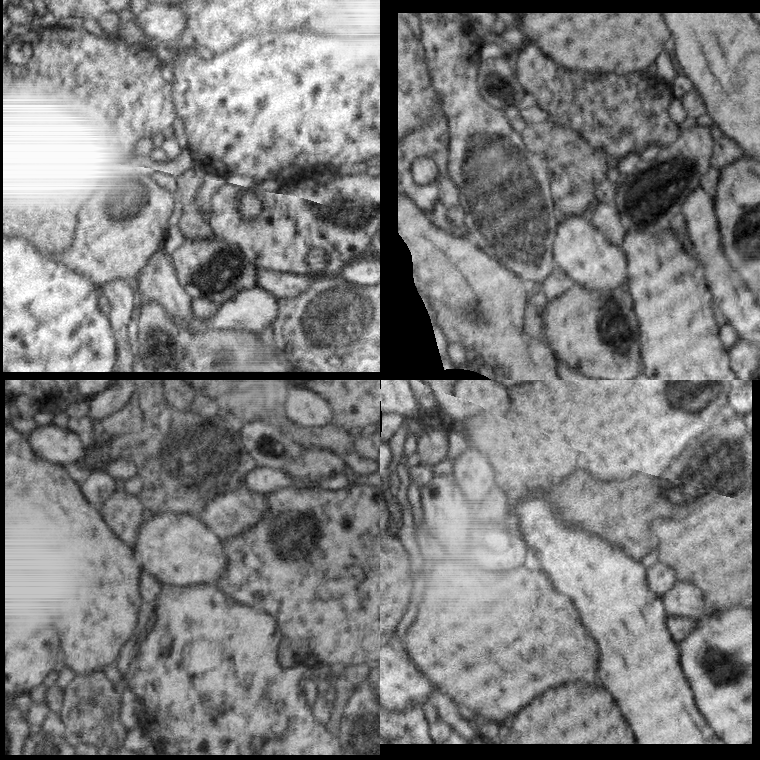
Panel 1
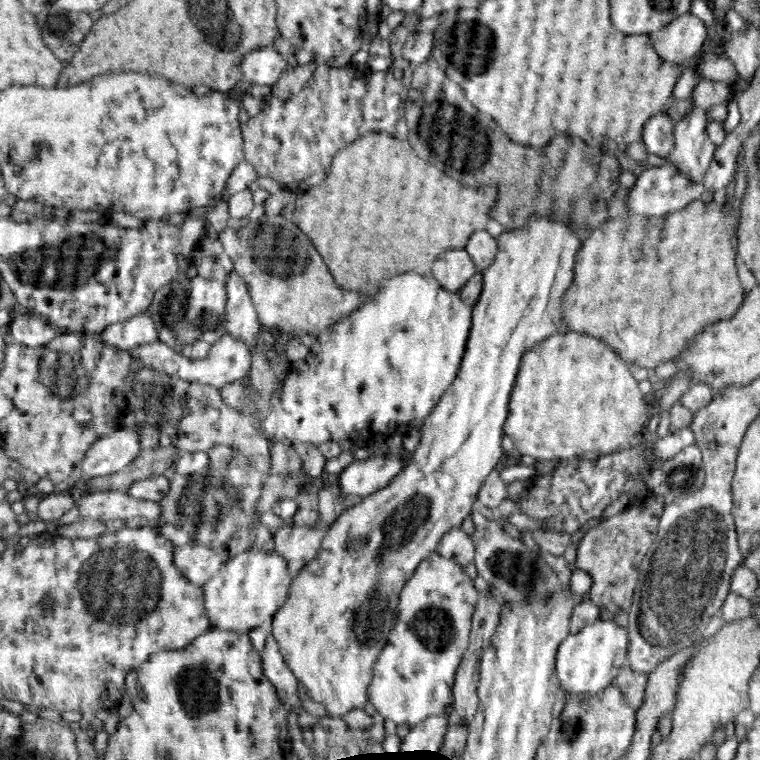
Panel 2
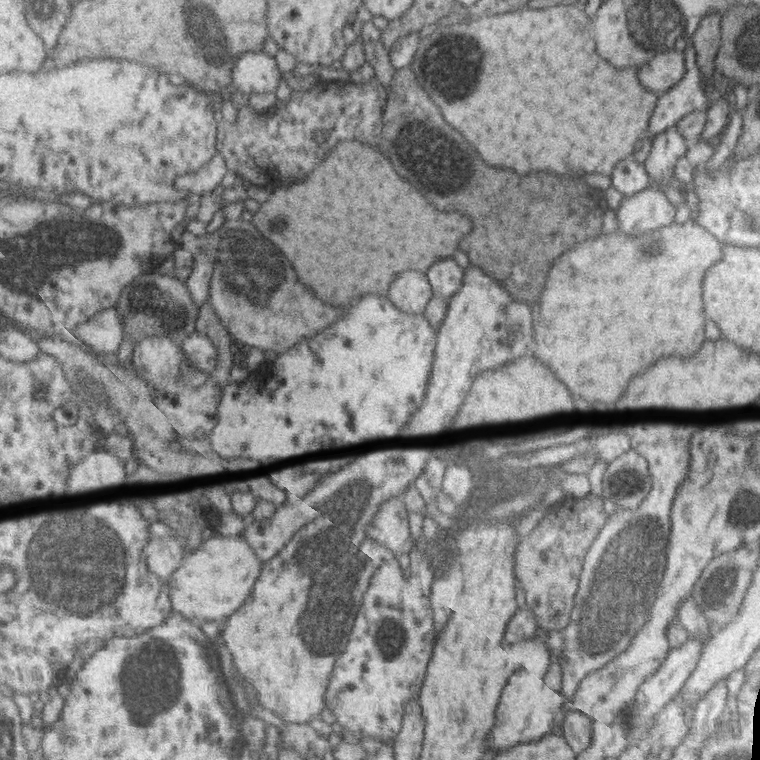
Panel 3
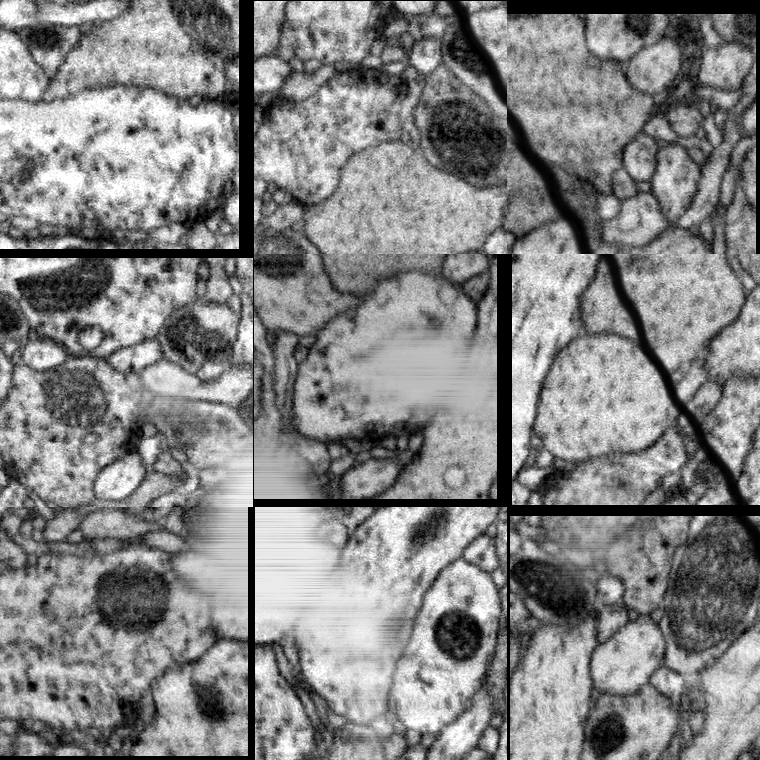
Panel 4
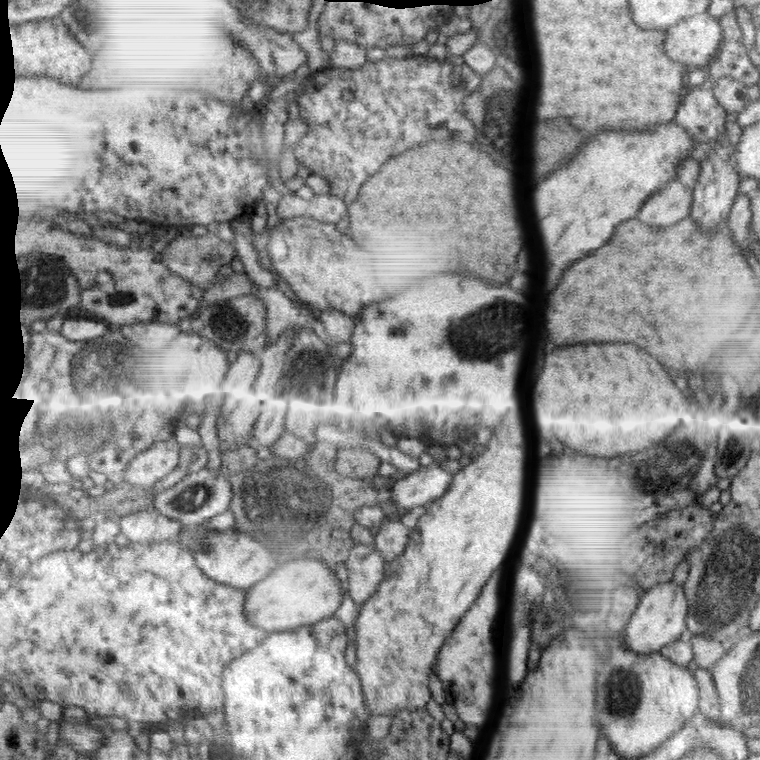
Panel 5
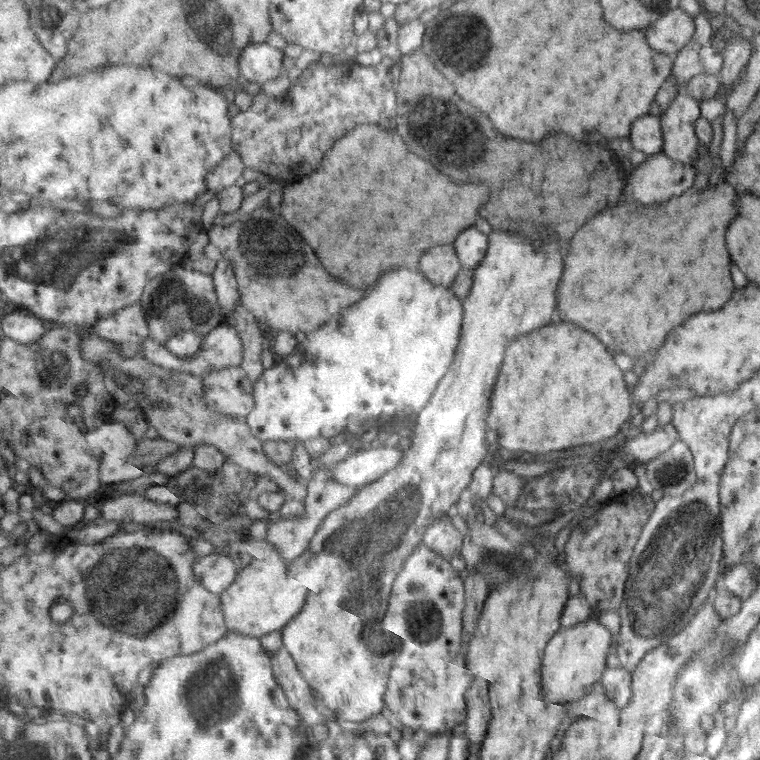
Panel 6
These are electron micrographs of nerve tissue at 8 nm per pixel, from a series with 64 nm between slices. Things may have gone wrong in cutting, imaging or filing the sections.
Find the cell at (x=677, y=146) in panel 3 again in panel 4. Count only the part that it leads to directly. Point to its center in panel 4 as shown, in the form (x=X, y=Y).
(x=678, y=179)

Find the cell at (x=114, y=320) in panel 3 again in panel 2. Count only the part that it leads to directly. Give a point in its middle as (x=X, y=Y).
(x=142, y=331)

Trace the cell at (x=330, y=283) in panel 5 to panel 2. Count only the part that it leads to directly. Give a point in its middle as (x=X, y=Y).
(x=292, y=290)

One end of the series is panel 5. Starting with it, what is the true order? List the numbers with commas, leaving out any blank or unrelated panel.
5, 1, 4, 2, 6, 3

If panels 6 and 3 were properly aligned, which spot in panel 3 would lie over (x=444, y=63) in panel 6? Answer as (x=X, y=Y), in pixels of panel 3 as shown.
(x=431, y=85)

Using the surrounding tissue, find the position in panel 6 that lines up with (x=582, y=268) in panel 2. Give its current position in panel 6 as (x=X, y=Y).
(x=570, y=262)

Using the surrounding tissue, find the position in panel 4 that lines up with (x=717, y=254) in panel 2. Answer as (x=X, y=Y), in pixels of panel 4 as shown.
(x=716, y=260)

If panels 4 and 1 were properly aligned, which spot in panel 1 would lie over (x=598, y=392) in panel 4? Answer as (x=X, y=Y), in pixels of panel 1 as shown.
(x=578, y=736)

